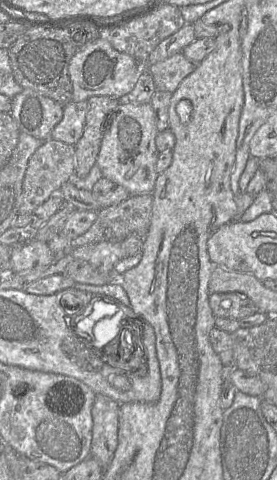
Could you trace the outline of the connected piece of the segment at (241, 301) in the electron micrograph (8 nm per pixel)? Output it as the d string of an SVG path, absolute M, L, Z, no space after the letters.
M242 293L209 294L209 305L215 317L241 320L258 311L255 304Z

